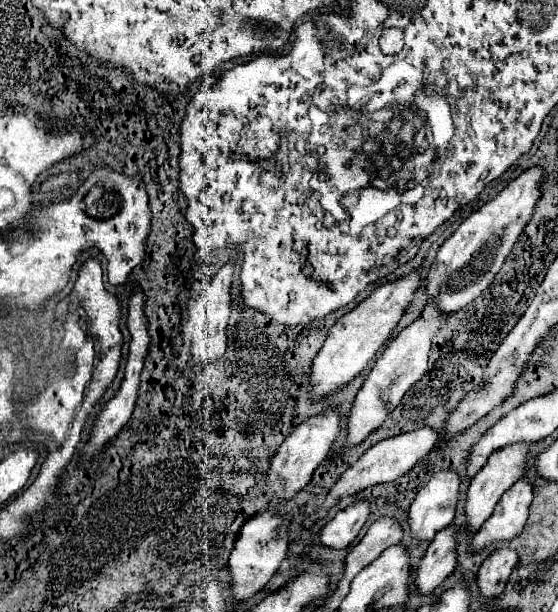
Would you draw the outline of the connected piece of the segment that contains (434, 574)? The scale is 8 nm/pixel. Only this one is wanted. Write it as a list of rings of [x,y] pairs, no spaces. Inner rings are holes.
[[[449,525],[431,541],[417,565],[415,587],[419,595],[431,595],[455,571],[455,535],[457,531]]]

